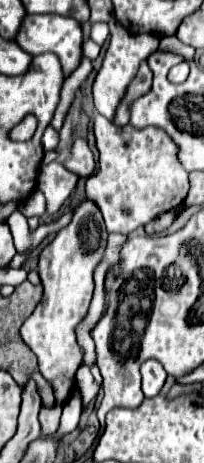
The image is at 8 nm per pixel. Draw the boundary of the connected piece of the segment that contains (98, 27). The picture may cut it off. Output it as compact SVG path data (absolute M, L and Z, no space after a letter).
M96 23L96 25L92 25L92 33L90 33L90 39L94 41L94 43L98 43L98 45L104 45L104 41L108 39L108 25L106 23Z

